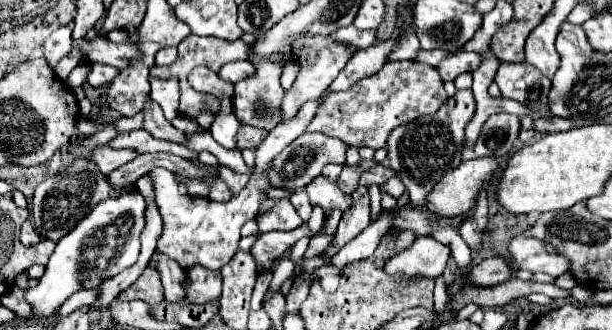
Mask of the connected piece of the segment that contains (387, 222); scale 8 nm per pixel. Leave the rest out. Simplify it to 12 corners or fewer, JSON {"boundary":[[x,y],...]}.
{"boundary":[[383,215],[349,241],[327,263],[347,263],[371,257],[381,237],[392,228],[393,215]]}

